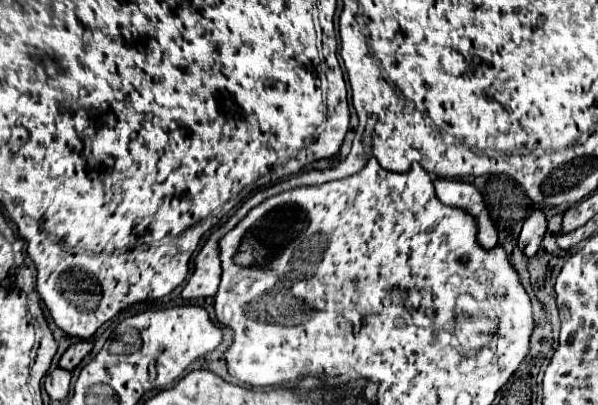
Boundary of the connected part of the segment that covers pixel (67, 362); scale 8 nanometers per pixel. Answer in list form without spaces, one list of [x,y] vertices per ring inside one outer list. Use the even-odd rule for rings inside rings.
[[[82,340],[82,342],[72,344],[72,346],[64,352],[64,356],[60,358],[62,370],[70,370],[70,372],[72,372],[72,370],[82,362],[82,358],[84,358],[90,350],[92,350],[92,342],[88,342],[88,340]]]

